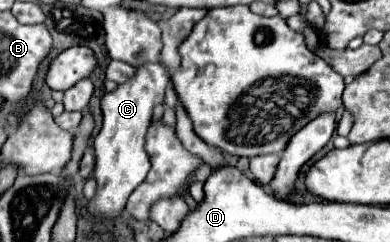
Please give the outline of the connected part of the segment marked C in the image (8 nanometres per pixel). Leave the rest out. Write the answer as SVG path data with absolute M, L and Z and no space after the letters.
M145 62L137 66L137 72L125 84L119 84L113 92L107 92L101 100L103 110L103 128L95 138L95 180L97 194L89 202L89 212L115 218L123 212L129 194L145 180L151 162L145 150L145 136L151 126L153 108L163 104L165 90L169 86L169 72L159 62Z

